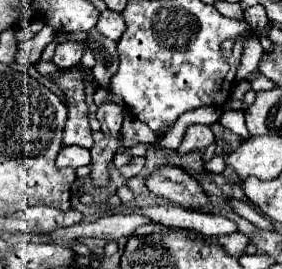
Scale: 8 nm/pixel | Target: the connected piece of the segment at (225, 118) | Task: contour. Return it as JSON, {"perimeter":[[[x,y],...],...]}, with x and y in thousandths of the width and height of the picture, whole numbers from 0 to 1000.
{"perimeter":[[[794,405],[777,450],[798,476],[848,502],[862,520],[890,509],[869,461],[865,420],[851,409]]]}

